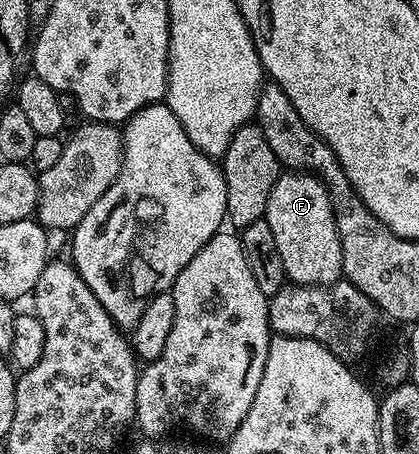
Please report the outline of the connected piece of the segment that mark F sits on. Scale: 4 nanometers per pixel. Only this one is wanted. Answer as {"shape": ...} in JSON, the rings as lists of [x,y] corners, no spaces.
{"shape":[[[285,172],[267,200],[265,217],[283,256],[285,277],[299,286],[327,286],[342,277],[341,241],[327,188],[312,172]]]}

